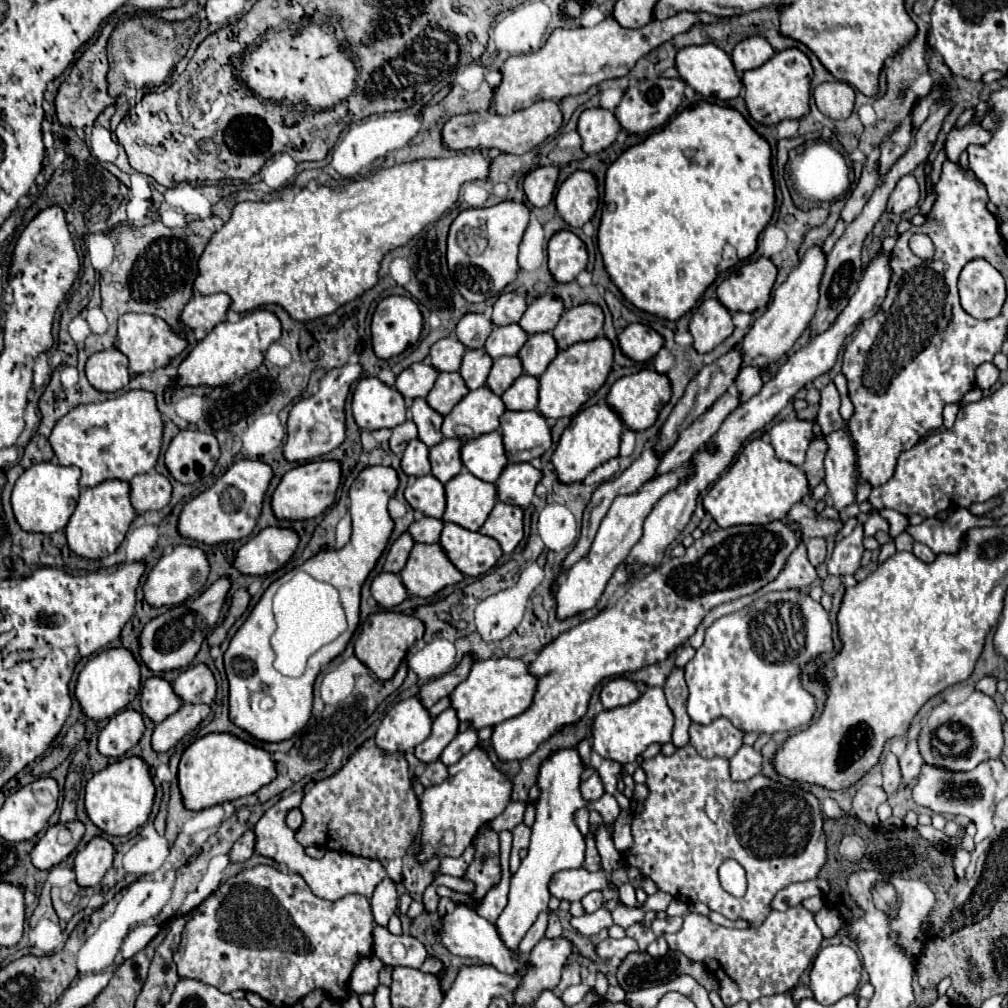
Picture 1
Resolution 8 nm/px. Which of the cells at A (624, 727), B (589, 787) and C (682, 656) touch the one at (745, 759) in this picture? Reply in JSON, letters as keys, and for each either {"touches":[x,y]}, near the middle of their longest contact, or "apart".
{"A":"apart","B":"apart","C":"apart"}

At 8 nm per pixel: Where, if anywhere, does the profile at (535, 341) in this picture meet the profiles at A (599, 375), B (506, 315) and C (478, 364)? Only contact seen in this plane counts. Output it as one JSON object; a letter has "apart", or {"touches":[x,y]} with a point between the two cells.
{"A":{"touches":[547,366]},"B":"apart","C":"apart"}

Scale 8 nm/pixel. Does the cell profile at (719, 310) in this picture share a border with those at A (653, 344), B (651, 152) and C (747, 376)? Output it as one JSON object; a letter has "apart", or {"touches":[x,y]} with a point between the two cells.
{"A":"apart","B":{"touches":[695,307]},"C":"apart"}

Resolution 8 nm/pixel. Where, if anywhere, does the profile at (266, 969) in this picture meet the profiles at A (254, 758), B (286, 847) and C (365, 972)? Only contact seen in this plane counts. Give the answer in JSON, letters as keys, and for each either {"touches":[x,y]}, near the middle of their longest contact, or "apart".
{"A":"apart","B":{"touches":[320,896]},"C":{"touches":[353,970]}}

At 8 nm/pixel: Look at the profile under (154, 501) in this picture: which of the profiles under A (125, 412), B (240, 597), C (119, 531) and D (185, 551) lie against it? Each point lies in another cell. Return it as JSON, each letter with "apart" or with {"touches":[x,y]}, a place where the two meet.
{"A":{"touches":[141,473]},"B":"apart","C":{"touches":[131,501]},"D":"apart"}

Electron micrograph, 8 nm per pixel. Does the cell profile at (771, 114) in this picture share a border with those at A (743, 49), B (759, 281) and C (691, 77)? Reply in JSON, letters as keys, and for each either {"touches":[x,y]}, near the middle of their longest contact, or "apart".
{"A":{"touches":[759,65]},"B":"apart","C":{"touches":[741,84]}}

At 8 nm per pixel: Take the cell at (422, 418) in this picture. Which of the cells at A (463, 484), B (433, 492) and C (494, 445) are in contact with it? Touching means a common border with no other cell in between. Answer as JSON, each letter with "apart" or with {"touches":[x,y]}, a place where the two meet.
{"A":"apart","B":"apart","C":"apart"}

